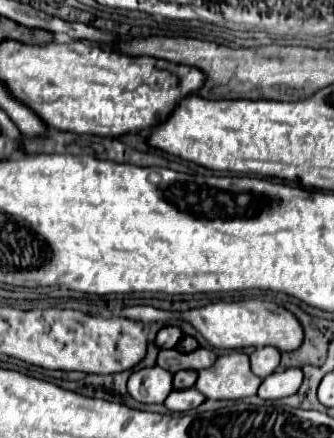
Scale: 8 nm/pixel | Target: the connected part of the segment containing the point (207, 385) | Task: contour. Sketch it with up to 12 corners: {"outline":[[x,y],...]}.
{"outline":[[222,354],[194,388],[212,400],[254,396],[262,380],[248,356]]}

